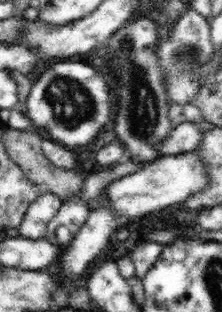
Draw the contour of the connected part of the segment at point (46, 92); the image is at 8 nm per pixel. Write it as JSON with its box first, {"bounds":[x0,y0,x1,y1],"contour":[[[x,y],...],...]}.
{"bounds":[26,62,112,153],"contour":[[[57,62],[46,65],[31,85],[26,99],[27,115],[49,139],[79,153],[92,143],[100,130],[112,121],[112,101],[106,79],[84,62]]]}

